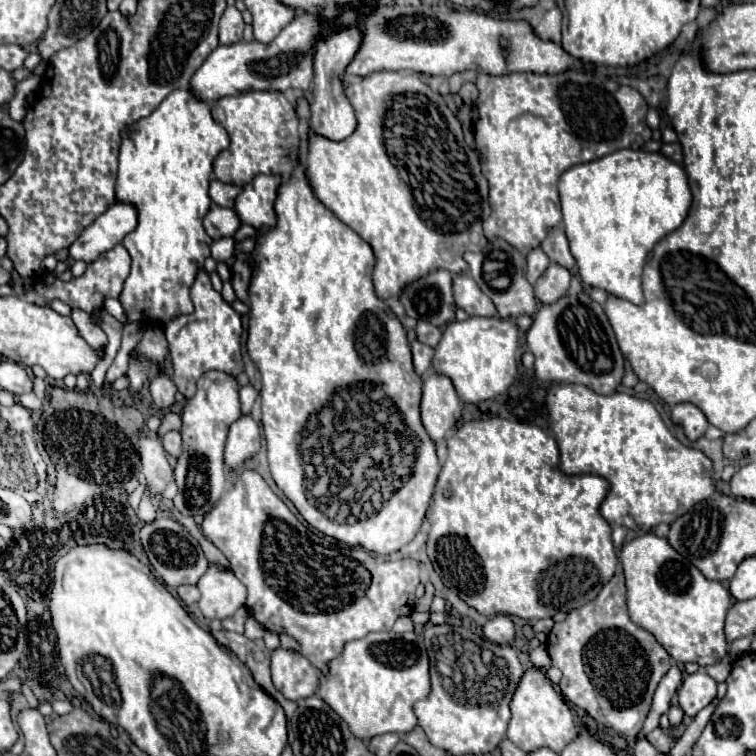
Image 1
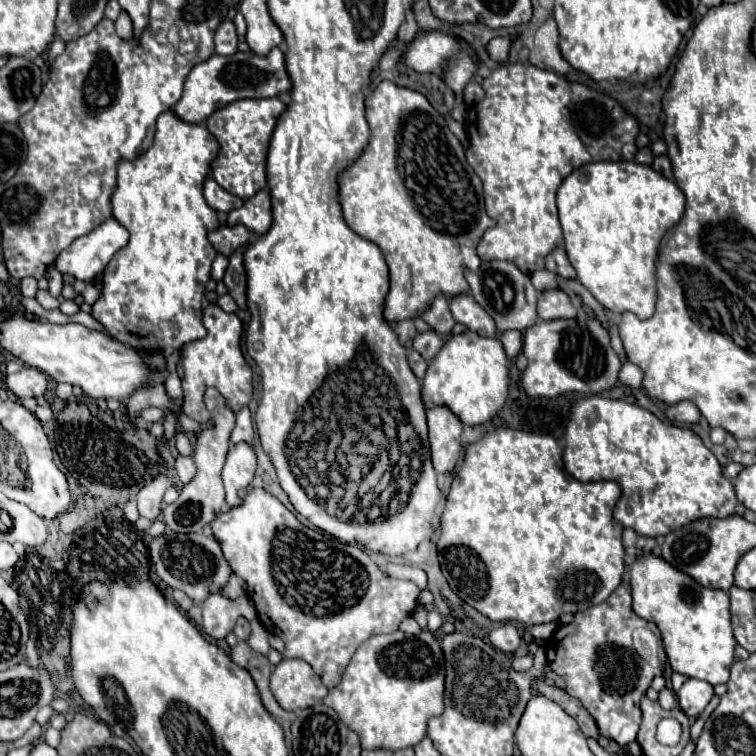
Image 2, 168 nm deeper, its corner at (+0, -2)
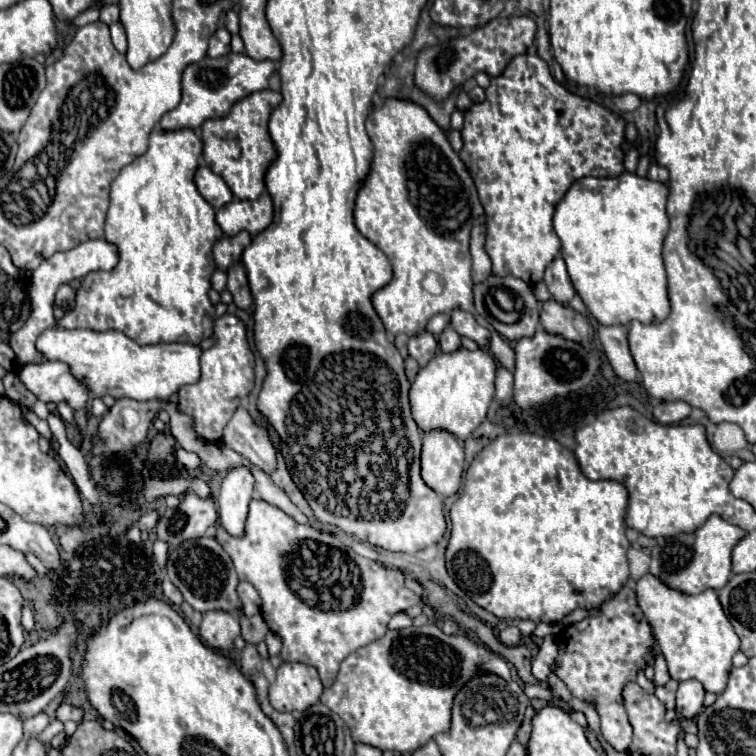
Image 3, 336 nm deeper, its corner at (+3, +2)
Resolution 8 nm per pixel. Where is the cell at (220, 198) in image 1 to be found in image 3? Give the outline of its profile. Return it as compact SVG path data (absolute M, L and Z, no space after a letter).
M200 166L196 170L196 188L202 194L202 198L216 210L232 202L234 198L226 182L220 176L216 176L208 166Z

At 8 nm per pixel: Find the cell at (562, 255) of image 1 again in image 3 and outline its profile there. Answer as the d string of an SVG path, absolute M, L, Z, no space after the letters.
M556 256L556 258L552 260L552 264L546 268L544 282L546 282L552 298L554 298L554 300L564 300L564 304L568 304L568 302L572 300L572 296L576 294L562 256Z

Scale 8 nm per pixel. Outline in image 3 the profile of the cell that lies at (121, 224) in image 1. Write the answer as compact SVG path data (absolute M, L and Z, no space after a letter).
M96 238L96 240L86 240L86 242L80 242L76 248L72 250L66 250L66 252L56 252L52 258L44 260L32 274L32 280L30 280L30 286L26 290L28 294L28 304L32 308L32 314L28 316L26 324L12 334L10 338L10 348L16 352L18 356L18 364L34 364L34 362L40 362L42 356L36 352L36 338L40 332L44 332L44 328L52 328L54 326L54 316L52 316L52 302L54 302L54 294L58 290L60 284L68 284L70 280L76 280L76 278L84 278L88 272L94 272L94 270L112 270L114 266L118 264L118 246L104 240L104 238Z

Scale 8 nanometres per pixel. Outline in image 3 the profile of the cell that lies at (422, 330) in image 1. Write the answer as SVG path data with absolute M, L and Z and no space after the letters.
M422 332L418 336L412 336L408 342L408 352L412 358L418 360L420 366L428 364L428 360L436 354L438 342L434 340L434 336L430 332Z

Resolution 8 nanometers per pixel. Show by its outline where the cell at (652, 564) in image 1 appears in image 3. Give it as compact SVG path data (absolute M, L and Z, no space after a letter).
M648 572L636 580L636 602L654 630L654 638L666 658L670 676L678 682L696 678L708 692L720 694L726 688L732 656L740 648L740 638L724 616L718 594L714 590L704 590L690 596L666 586L660 578Z

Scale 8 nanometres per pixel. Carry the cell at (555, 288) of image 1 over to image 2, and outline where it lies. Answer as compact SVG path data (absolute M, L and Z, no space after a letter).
M545 290L539 296L537 312L541 320L559 320L563 316L577 316L577 310L571 304L569 296L561 290Z

